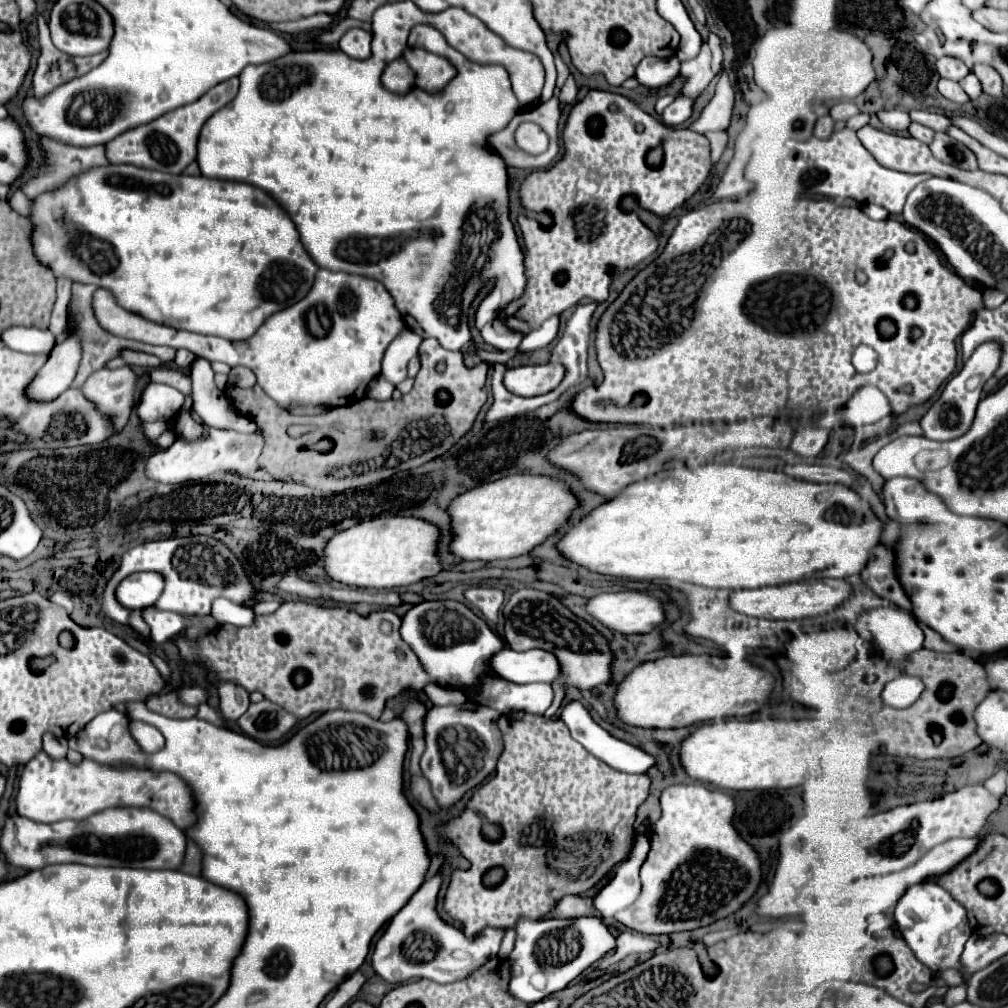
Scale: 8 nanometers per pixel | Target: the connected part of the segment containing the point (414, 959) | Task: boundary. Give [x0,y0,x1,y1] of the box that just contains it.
[371,870,505,984]

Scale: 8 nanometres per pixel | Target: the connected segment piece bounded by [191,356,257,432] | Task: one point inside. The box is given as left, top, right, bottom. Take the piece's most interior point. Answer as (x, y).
(213, 405)

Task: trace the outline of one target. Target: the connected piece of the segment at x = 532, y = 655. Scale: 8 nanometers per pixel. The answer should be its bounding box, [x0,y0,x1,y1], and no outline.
[491,648,561,684]

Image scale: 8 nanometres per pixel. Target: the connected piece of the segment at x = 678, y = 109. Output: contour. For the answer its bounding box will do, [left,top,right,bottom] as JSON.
[663,94,693,126]

